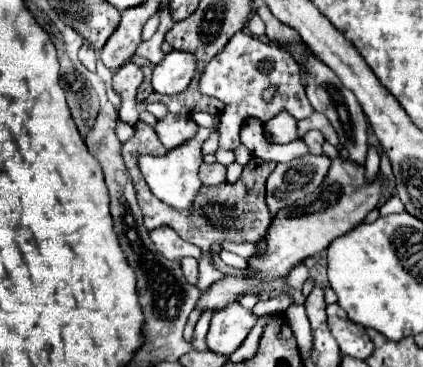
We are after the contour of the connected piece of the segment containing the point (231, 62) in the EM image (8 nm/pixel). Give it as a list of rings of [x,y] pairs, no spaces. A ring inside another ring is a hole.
[[[236,32],[236,36],[230,38],[222,54],[210,60],[210,64],[198,78],[198,90],[204,96],[216,98],[226,104],[226,112],[220,116],[218,130],[220,146],[228,150],[235,150],[241,144],[238,130],[242,126],[242,120],[246,118],[258,118],[262,122],[268,122],[282,110],[286,110],[296,120],[304,120],[314,114],[314,108],[306,100],[306,92],[300,84],[300,68],[294,58],[280,46],[262,44],[258,38],[246,32]],[[270,86],[278,86],[278,94],[270,104],[266,104],[260,96]]]

